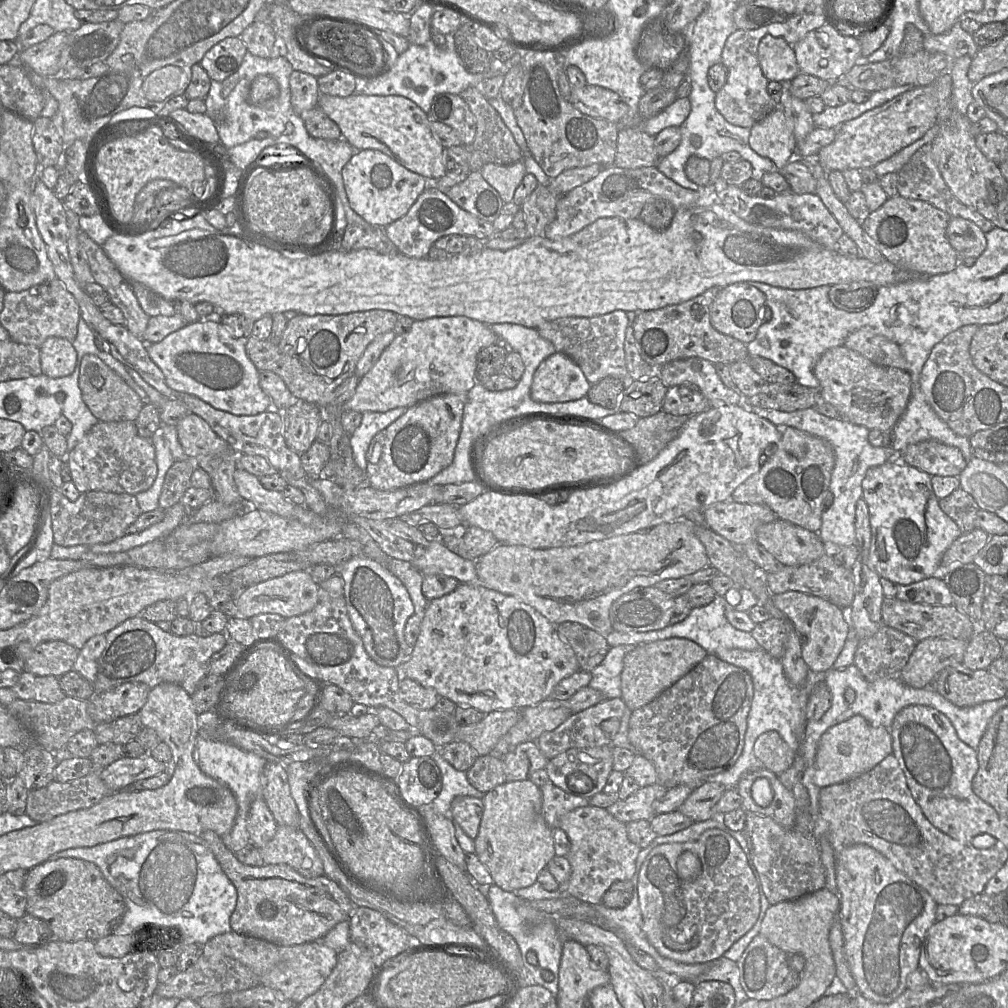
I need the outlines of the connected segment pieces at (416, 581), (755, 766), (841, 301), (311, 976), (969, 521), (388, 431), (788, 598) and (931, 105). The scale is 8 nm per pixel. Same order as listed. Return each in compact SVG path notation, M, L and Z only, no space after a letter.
M387 558L387 568L406 587L414 606L414 614L423 618L428 600L422 593L423 574L410 562Z
M718 649L715 655L731 665L746 670L753 681L753 697L747 719L743 752L729 770L710 776L706 781L706 783L719 783L727 789L735 789L743 775L764 768L764 764L754 755L754 744L764 732L778 732L793 752L800 751L807 724L806 711L801 710L800 705L796 702L796 689L787 680L781 660L774 658L764 649Z
M867 281L838 283L830 286L829 299L838 309L860 312L870 307L879 287Z
M230 931L219 934L204 944L203 956L212 955L224 955L239 961L260 976L259 986L280 990L288 999L299 1004L320 989L336 966L339 954L322 943L322 939L301 945L278 946Z
M959 487L948 496L940 498L939 506L955 521L962 533L976 528L975 519L980 508L974 498L962 488Z
M466 394L431 397L407 408L402 416L377 433L366 452L368 485L383 491L398 489L427 482L447 468L453 461L466 402Z
M799 591L772 595L773 604L794 626L801 639L802 657L810 671L826 672L840 654L849 633L847 614L837 605Z
M932 85L913 87L881 106L841 124L834 141L823 147L816 160L826 171L874 167L920 139L937 124L937 99Z

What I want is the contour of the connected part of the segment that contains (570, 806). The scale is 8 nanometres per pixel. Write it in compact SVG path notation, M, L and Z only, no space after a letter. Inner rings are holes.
M552 782L539 787L542 795L541 815L549 828L559 828L560 819L570 811L589 806L586 798L566 793Z

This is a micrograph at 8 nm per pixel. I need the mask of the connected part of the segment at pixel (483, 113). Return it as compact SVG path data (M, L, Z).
M469 87L460 96L468 104L476 120L476 135L470 148L483 162L512 165L523 161L525 154L512 132L477 88Z

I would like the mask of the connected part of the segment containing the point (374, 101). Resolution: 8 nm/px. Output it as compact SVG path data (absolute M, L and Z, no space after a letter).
M320 94L317 106L338 125L342 137L354 148L358 150L379 150L396 160L406 169L424 178L440 179L447 173L443 163L444 147L435 139L431 132L428 114L423 112L413 101L398 95L352 94L348 97L338 97Z

